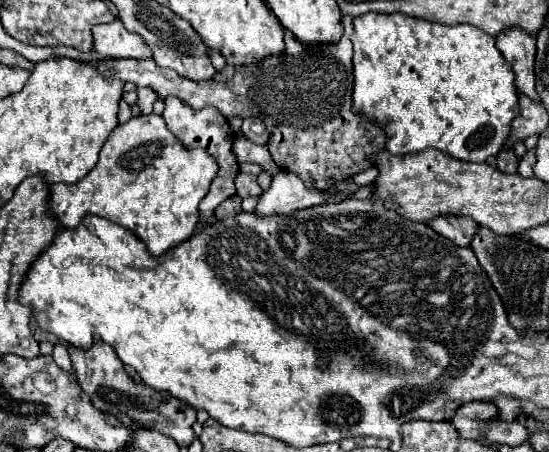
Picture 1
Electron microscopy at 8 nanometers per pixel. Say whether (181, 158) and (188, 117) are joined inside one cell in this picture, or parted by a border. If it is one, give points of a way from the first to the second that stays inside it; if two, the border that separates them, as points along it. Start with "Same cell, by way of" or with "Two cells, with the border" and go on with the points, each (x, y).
Two cells, with the border (162, 116), (170, 132), (184, 145), (184, 148), (188, 150), (199, 147), (205, 148), (206, 152), (216, 159), (218, 173), (212, 184)

